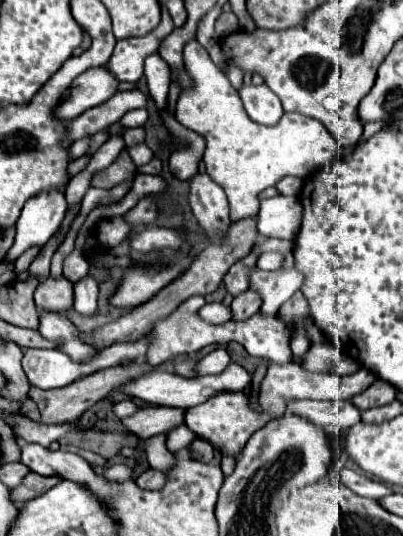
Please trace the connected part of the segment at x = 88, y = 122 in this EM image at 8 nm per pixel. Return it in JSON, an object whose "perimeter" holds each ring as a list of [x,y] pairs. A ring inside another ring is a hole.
{"perimeter":[[[138,89],[116,93],[106,103],[102,103],[98,107],[92,107],[86,113],[78,115],[76,119],[72,119],[70,135],[74,135],[74,139],[94,135],[94,133],[102,131],[104,127],[120,121],[120,117],[126,111],[136,109],[136,107],[146,107],[146,105],[148,105],[148,95],[138,91]]]}

